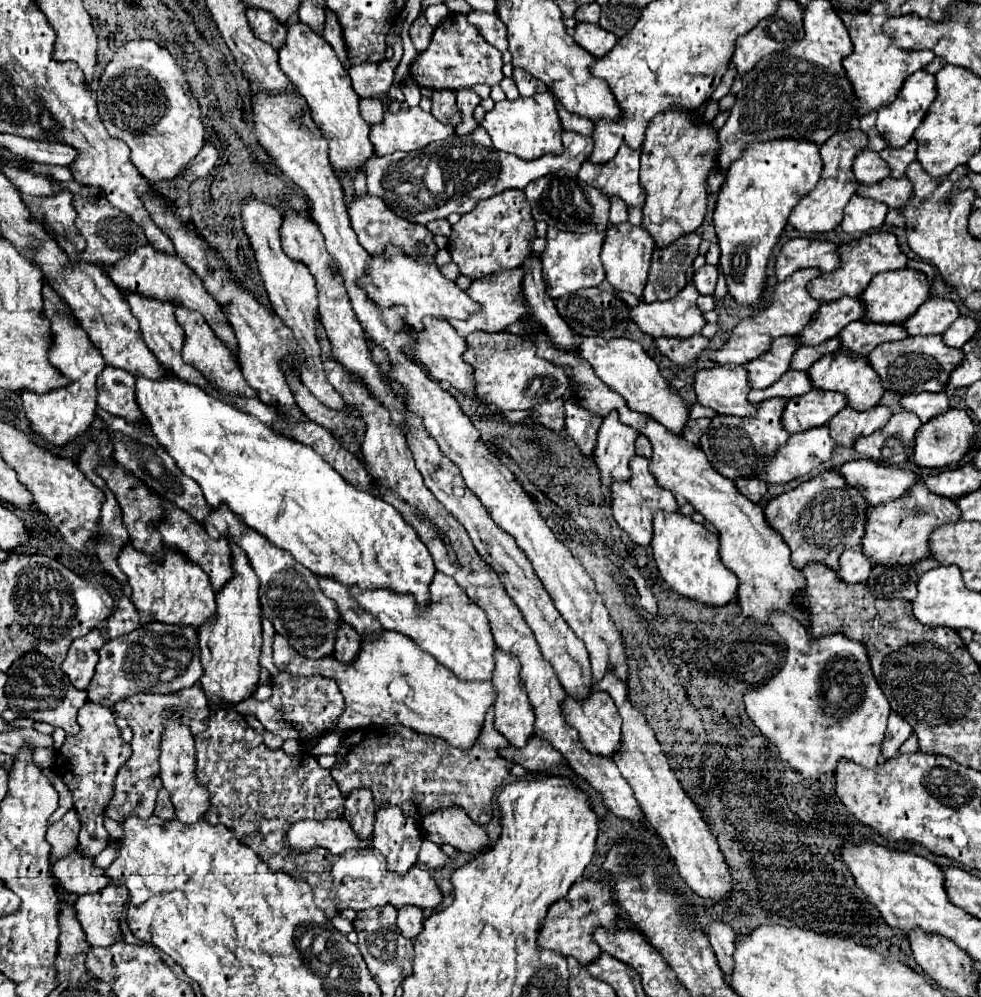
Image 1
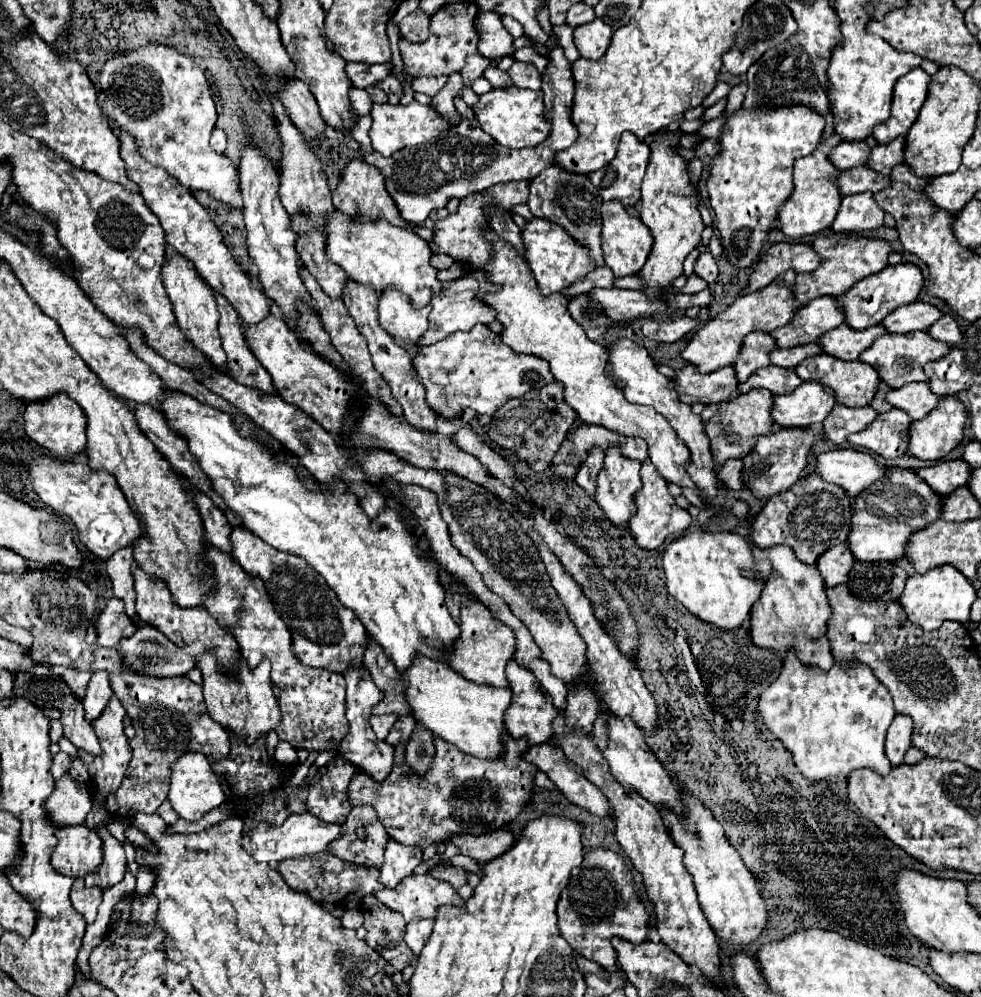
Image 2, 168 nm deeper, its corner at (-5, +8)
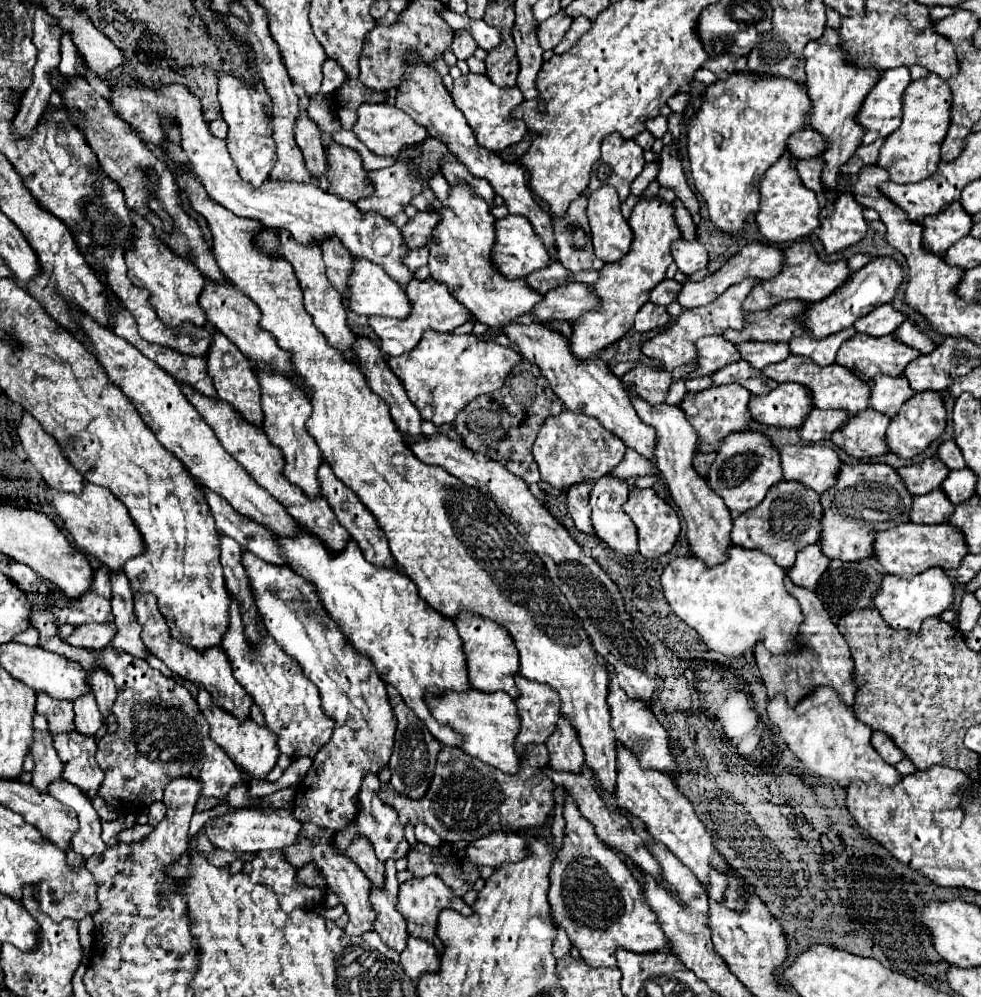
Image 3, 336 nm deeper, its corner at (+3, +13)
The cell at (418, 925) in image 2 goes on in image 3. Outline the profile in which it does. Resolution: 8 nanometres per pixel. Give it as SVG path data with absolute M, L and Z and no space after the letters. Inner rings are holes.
M409 935L407 937L407 947L401 953L401 967L403 967L403 971L413 981L417 981L419 975L423 975L423 973L437 971L439 969L439 957L437 957L435 951L437 949L431 943L427 943L425 939Z

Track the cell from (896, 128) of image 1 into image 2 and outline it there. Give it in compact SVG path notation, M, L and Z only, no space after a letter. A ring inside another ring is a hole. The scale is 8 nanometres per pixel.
M913 68L899 80L893 88L893 102L891 102L891 116L887 122L879 124L875 128L873 138L877 144L889 144L895 140L895 136L905 136L913 122L919 116L919 108L923 106L923 100L927 98L927 84L931 82L931 76L923 68Z

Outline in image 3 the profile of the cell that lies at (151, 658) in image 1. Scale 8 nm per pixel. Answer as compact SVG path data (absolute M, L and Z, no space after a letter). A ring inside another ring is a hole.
M81 695L75 699L75 729L83 735L95 735L103 725L103 717L97 709L95 695Z

